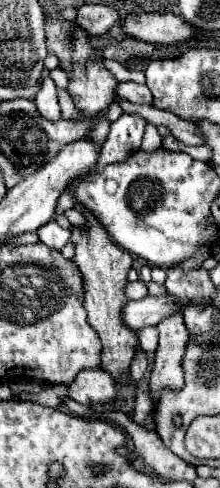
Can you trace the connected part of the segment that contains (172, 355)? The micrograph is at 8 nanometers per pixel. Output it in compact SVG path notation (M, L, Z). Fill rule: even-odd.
M172 313L156 325L160 343L154 357L154 369L150 377L150 395L158 399L158 393L166 387L180 389L184 385L184 373L180 367L184 347L188 343L188 331L182 313Z

